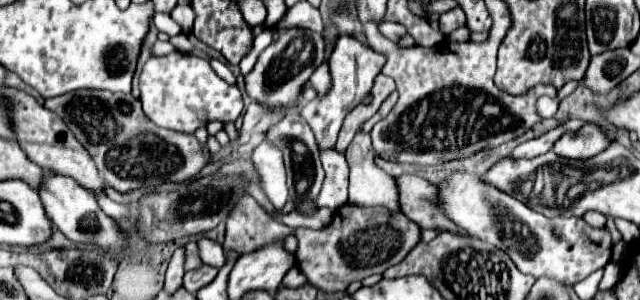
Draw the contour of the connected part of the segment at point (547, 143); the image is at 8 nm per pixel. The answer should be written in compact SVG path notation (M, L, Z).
M569 120L565 124L559 124L555 130L549 130L545 134L534 139L519 144L511 156L515 158L535 158L541 156L545 152L549 152L553 148L553 144L559 140L559 136L563 136L565 132L577 132L585 122L583 120Z

